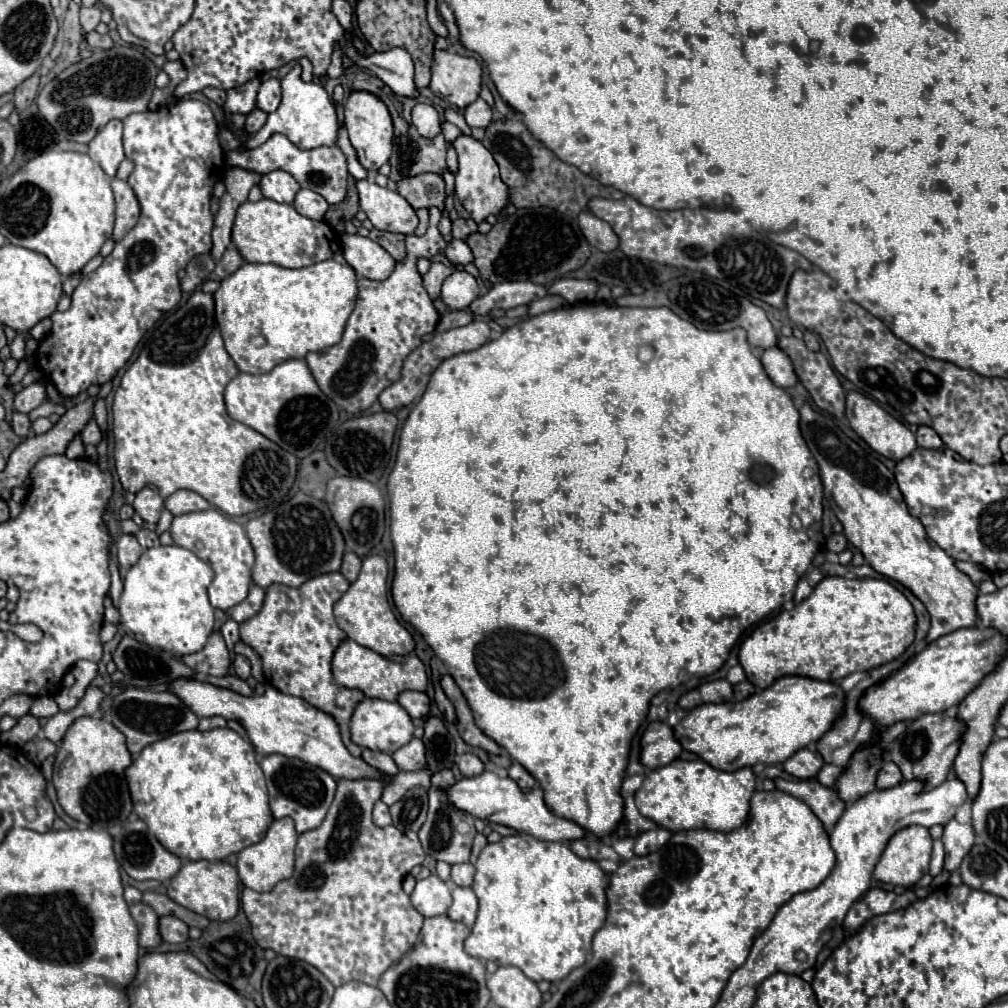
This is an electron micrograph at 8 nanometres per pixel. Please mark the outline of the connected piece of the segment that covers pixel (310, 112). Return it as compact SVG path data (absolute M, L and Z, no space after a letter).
M294 64L292 70L282 78L282 102L276 112L268 114L266 124L262 126L260 132L256 132L245 147L252 150L262 146L272 134L284 134L294 146L302 150L314 150L320 146L334 146L336 136L338 136L338 118L336 118L336 108L322 88L322 84L316 82L304 82L300 78L300 64Z

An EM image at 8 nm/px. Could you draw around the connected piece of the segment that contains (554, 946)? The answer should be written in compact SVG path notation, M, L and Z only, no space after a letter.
M514 834L504 836L496 844L486 844L474 868L472 890L478 898L478 918L464 942L464 950L470 956L516 966L534 982L560 982L586 962L592 938L602 928L608 908L608 876L594 860L578 858L566 842L542 842L530 834Z

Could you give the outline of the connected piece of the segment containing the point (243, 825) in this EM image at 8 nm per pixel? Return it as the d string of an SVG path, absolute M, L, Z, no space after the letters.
M214 728L208 732L190 730L148 744L140 756L126 768L126 780L134 804L134 812L146 822L158 842L186 860L224 860L228 854L238 854L242 848L264 838L272 818L264 774L256 762L256 752L250 742L230 728Z

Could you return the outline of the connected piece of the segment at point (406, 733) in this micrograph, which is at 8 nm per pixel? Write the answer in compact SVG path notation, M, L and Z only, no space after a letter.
M364 698L356 706L354 716L350 718L350 732L352 732L354 744L358 744L362 748L370 748L374 752L392 754L392 752L396 752L398 748L402 748L404 744L408 744L412 740L414 724L412 724L412 718L408 716L408 712L398 702L386 702L386 700L378 700L378 698Z

